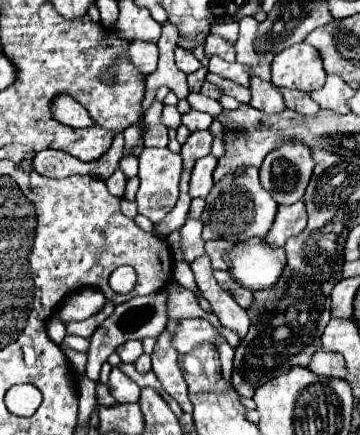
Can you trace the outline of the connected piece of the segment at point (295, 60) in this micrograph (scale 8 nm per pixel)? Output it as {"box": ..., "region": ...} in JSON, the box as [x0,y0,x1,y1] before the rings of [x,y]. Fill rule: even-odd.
{"box":[271,42,327,94],"region":[[[305,42],[279,52],[273,58],[271,74],[277,88],[295,88],[307,94],[319,90],[327,76],[319,52]]]}

